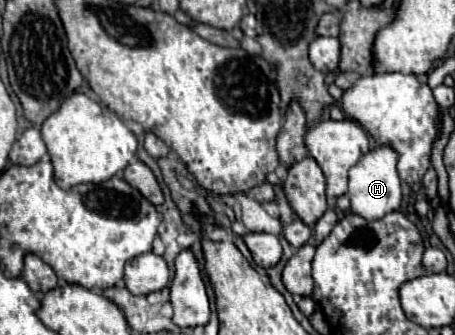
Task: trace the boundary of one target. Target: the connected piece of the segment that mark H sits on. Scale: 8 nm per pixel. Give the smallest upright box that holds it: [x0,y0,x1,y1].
[347,147,401,221]

